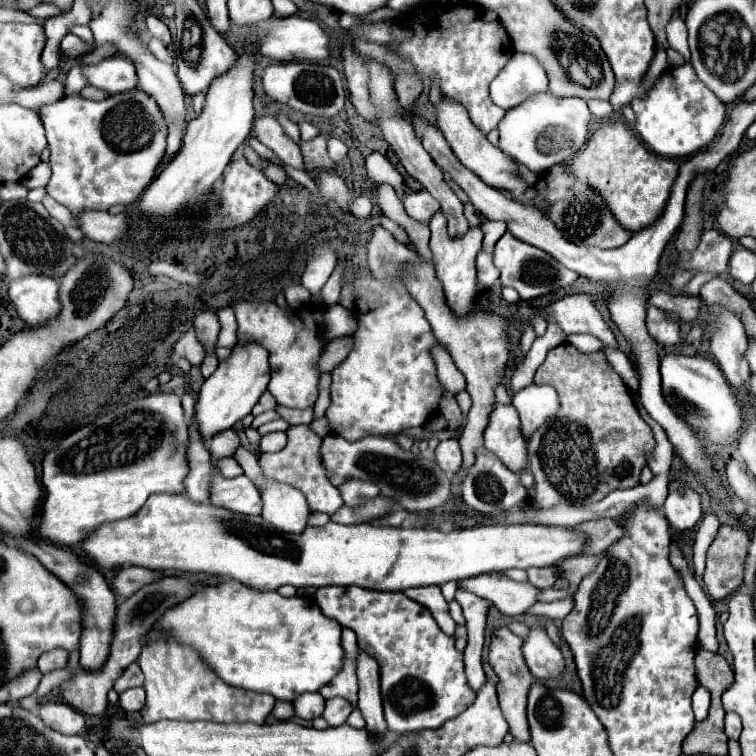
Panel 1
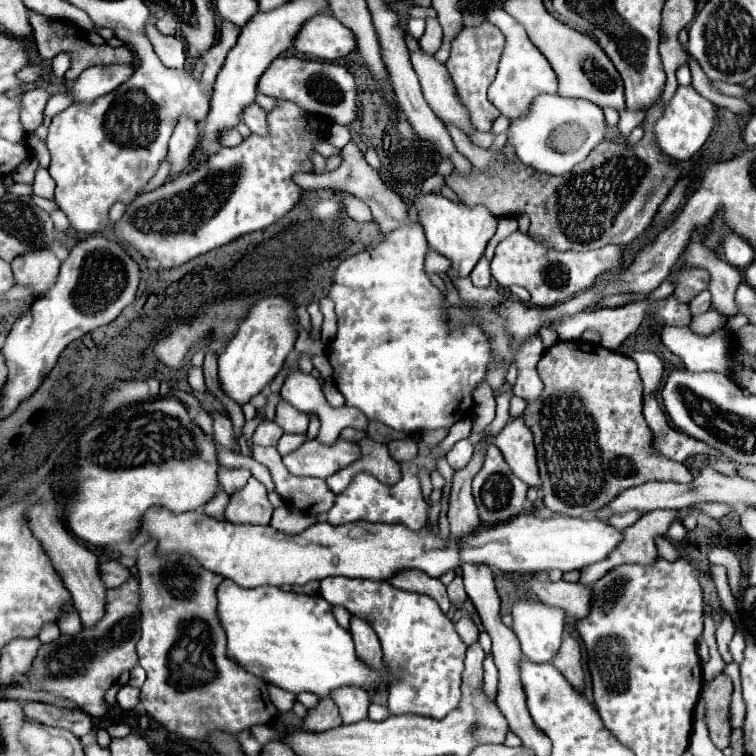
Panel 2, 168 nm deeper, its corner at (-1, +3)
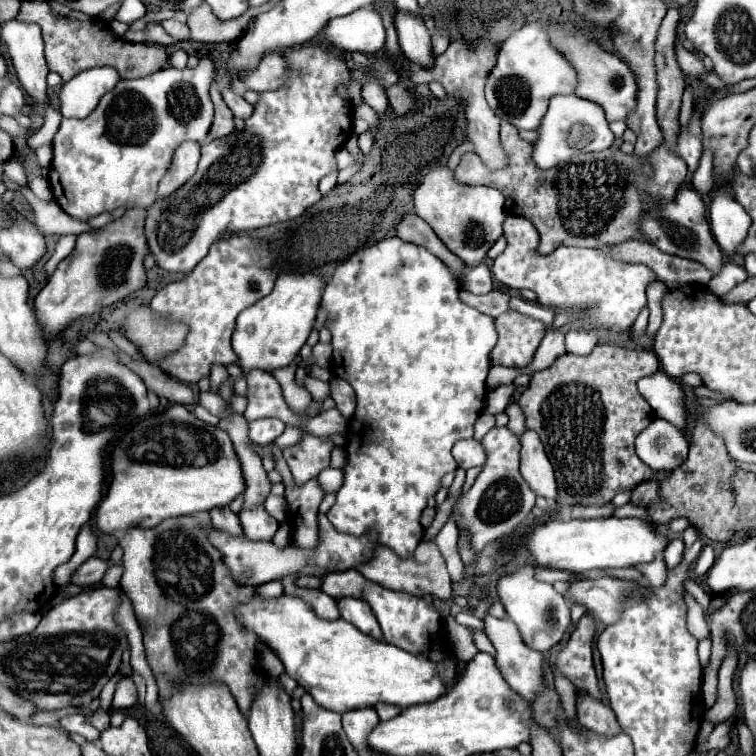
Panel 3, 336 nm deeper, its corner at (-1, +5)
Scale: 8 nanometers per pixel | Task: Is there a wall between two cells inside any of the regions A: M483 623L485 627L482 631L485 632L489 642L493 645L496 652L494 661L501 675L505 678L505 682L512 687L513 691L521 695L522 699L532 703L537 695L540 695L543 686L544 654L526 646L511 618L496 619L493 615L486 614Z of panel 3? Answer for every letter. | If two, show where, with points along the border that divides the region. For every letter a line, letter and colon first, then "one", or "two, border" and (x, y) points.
A: one

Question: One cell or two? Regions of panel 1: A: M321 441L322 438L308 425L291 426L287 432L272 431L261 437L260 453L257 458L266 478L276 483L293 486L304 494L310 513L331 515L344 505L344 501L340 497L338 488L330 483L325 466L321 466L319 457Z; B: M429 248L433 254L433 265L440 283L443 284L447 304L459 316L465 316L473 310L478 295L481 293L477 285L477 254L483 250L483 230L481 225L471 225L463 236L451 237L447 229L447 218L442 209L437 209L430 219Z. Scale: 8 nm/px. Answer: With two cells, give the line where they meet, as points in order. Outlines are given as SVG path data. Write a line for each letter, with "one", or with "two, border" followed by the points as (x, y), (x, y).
A: two, border (285, 432), (286, 442), (279, 450), (260, 453)
B: one

